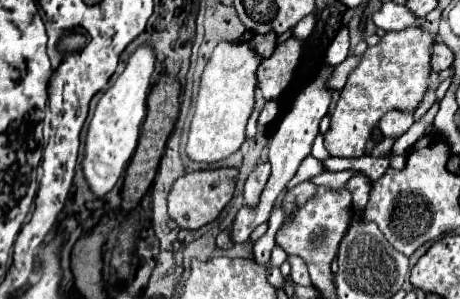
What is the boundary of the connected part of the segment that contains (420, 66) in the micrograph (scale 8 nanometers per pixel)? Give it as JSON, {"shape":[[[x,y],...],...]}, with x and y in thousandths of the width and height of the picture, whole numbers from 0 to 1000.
{"shape":[[[887,90],[883,104],[857,104],[826,130],[822,151],[800,157],[787,177],[778,224],[757,251],[739,331],[722,378],[717,431],[709,438],[709,498],[726,525],[787,525],[796,478],[809,458],[809,431],[822,425],[830,385],[843,371],[900,378],[930,304],[935,278],[935,184],[948,117],[917,90]]]}

